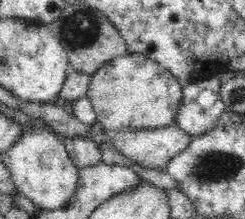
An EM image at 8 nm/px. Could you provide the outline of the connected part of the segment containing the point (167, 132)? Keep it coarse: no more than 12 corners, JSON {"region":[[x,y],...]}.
{"region":[[177,124],[107,133],[115,150],[155,169],[185,152],[193,135]]}

